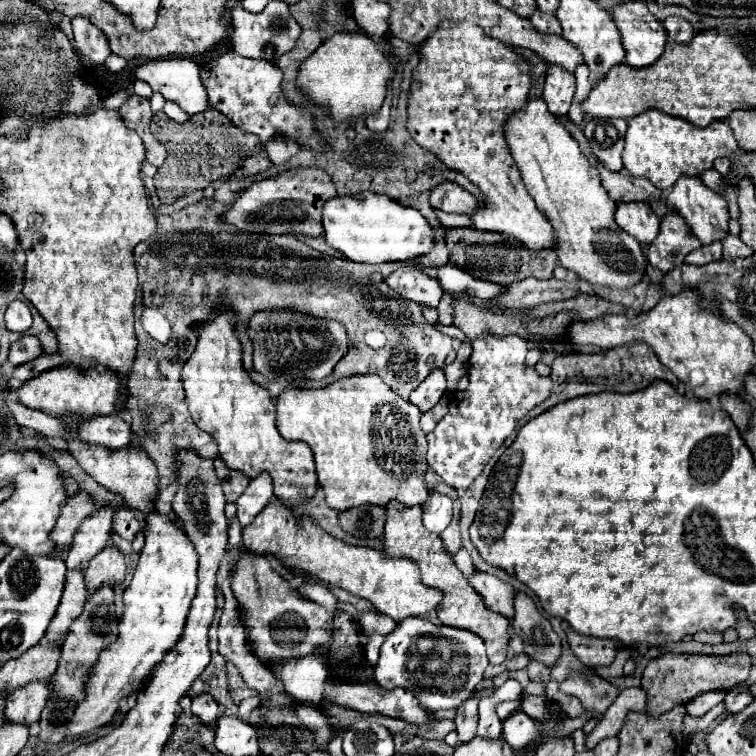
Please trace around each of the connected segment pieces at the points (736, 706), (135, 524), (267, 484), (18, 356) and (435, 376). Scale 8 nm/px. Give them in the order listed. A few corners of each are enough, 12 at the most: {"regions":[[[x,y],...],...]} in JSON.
{"regions":[[[726,693],[724,709],[742,711],[754,697],[750,693]],[[116,507],[112,529],[132,541],[140,531],[140,521],[132,509]],[[272,477],[250,479],[238,497],[238,519],[242,525],[268,505],[274,495]],[[32,335],[10,345],[8,361],[20,365],[36,359],[42,345]],[[442,369],[412,391],[410,403],[430,411],[446,391]]]}

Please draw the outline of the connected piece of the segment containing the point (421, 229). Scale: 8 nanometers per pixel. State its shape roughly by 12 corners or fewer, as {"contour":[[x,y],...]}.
{"contour":[[364,191],[324,203],[324,239],[358,263],[430,251],[420,211]]}

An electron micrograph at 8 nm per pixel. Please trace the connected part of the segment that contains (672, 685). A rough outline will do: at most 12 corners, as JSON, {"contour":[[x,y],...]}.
{"contour":[[672,653],[642,673],[648,713],[744,683],[750,655]]}

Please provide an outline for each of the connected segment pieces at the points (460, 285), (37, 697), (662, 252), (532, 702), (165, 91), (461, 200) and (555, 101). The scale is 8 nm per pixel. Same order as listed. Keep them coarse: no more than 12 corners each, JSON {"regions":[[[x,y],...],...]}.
{"regions":[[[450,263],[436,267],[442,291],[490,301],[502,285]],[[50,681],[30,683],[6,699],[6,723],[32,725]],[[678,213],[660,219],[660,235],[646,247],[662,273],[684,263],[700,239]],[[524,695],[522,711],[536,721],[550,717],[540,695]],[[150,59],[136,67],[188,115],[208,109],[192,59]],[[444,181],[430,191],[430,205],[446,213],[472,213],[478,201]],[[548,65],[542,99],[552,115],[568,113],[574,73]]]}

